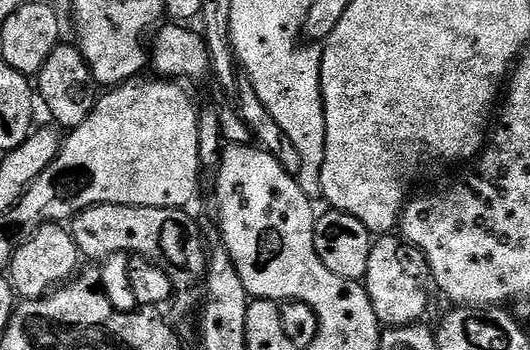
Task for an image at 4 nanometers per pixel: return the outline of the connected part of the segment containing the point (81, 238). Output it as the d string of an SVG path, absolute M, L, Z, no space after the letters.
M100 205L89 207L74 216L69 224L70 236L76 241L79 256L90 258L90 261L105 261L113 255L125 255L145 259L155 267L161 267L166 276L172 281L174 295L178 307L182 311L190 311L194 307L194 298L199 298L199 288L206 281L206 261L208 258L208 242L202 236L202 227L190 216L189 210L180 207L137 207L136 205Z

